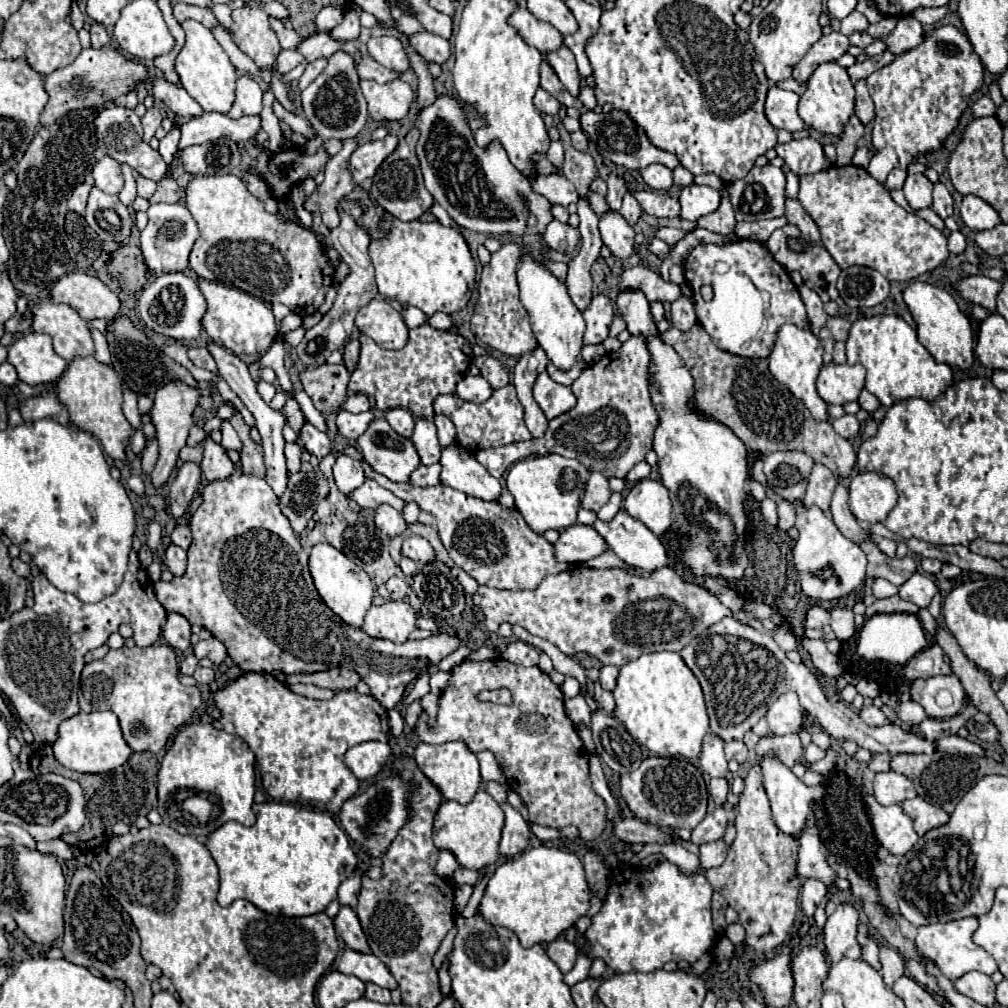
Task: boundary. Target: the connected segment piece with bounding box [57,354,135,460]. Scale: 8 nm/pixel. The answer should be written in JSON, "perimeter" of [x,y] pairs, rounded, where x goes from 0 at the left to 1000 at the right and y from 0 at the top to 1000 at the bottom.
{"perimeter":[[[92,351],[70,357],[68,365],[64,367],[63,375],[57,381],[57,391],[59,391],[61,399],[66,403],[68,415],[76,425],[96,433],[102,446],[112,456],[126,454],[126,442],[128,442],[130,433],[134,431],[134,425],[126,419],[126,415],[122,411],[120,377],[118,377],[116,369],[110,365],[110,361],[98,359]]]}

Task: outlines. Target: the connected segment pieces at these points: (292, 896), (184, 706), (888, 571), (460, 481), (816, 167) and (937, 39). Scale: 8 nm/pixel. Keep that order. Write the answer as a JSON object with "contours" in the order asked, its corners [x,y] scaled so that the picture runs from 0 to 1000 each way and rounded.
{"contours":[[[[261,796],[253,798],[255,815],[249,821],[243,821],[235,815],[223,815],[205,829],[205,843],[209,845],[213,857],[217,859],[219,883],[215,895],[227,899],[231,893],[247,893],[257,903],[275,907],[275,909],[309,909],[320,905],[328,893],[334,891],[334,881],[344,873],[354,861],[352,843],[344,827],[332,817],[328,808],[313,806],[307,802],[295,802],[281,796]]],[[[156,639],[148,643],[118,643],[118,645],[108,645],[108,649],[100,655],[94,655],[90,659],[84,659],[82,669],[80,669],[80,696],[88,700],[88,706],[98,706],[98,704],[110,704],[116,708],[122,732],[126,734],[126,740],[132,746],[150,746],[158,748],[170,730],[186,718],[191,710],[191,706],[199,700],[199,687],[195,681],[182,681],[176,675],[176,653],[170,641],[166,639]]],[[[860,528],[860,534],[852,540],[854,546],[858,548],[862,562],[860,562],[860,573],[878,573],[888,581],[894,581],[900,577],[908,567],[910,567],[910,558],[906,550],[900,550],[898,554],[882,554],[878,552],[868,538],[866,528]]],[[[445,440],[438,448],[438,480],[447,482],[451,486],[457,486],[465,492],[477,494],[477,496],[493,496],[497,490],[497,480],[493,474],[489,474],[473,456],[469,450],[459,448],[455,440]]],[[[797,137],[797,139],[785,139],[783,143],[771,143],[769,149],[771,149],[771,155],[779,159],[781,169],[793,175],[809,173],[820,167],[816,147],[809,137]]],[[[947,26],[928,28],[918,36],[914,46],[892,54],[888,62],[866,71],[860,77],[860,87],[868,101],[866,147],[870,153],[864,157],[860,171],[876,183],[886,167],[898,169],[912,153],[930,149],[949,125],[959,97],[969,91],[973,83],[975,63],[961,38]]]]}

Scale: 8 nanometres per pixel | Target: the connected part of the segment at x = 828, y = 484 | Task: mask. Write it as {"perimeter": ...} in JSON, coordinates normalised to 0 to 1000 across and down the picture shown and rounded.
{"perimeter":[[[809,460],[807,468],[803,472],[803,478],[801,478],[801,488],[799,488],[797,500],[801,500],[801,504],[811,502],[816,508],[820,508],[824,492],[826,492],[826,486],[828,486],[826,468],[822,464],[818,464],[816,460]]]}

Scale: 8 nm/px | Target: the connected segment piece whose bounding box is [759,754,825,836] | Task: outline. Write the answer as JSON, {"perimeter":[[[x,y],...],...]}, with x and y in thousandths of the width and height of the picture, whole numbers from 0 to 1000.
{"perimeter":[[[759,748],[753,754],[753,764],[757,770],[757,782],[763,790],[765,796],[765,804],[767,804],[767,813],[769,819],[777,825],[777,827],[785,827],[791,829],[797,821],[799,821],[799,812],[803,808],[803,796],[813,795],[818,788],[818,782],[815,779],[804,781],[799,780],[783,760],[779,760],[771,750],[767,748]]]}

